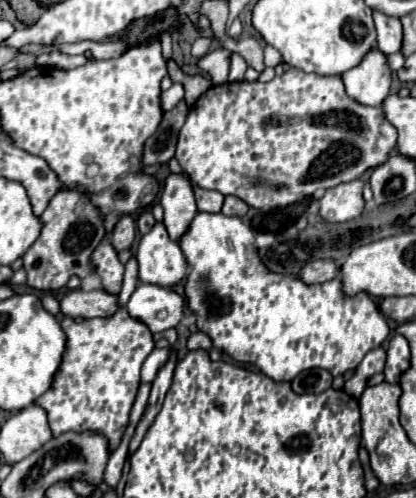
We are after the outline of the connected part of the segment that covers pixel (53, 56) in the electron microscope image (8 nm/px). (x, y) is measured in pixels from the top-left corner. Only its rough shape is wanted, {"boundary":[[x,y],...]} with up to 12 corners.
{"boundary":[[61,51],[39,55],[37,65],[73,69],[85,63],[85,55]]}

